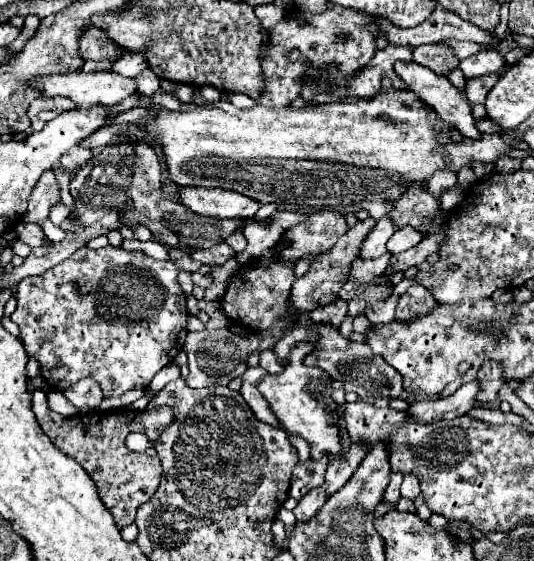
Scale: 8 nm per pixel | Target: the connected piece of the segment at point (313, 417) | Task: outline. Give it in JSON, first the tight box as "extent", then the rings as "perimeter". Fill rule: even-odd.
{"extent":[258,341,342,459],"perimeter":[[[304,341],[290,349],[290,355],[286,359],[284,371],[280,375],[266,375],[260,379],[258,389],[266,397],[266,401],[272,407],[272,413],[278,417],[280,425],[290,435],[302,435],[310,447],[312,447],[312,459],[320,459],[320,455],[326,451],[330,457],[342,451],[340,437],[338,437],[338,411],[336,403],[332,401],[332,379],[330,375],[314,365],[304,365],[304,357],[314,351],[314,345]]]}

